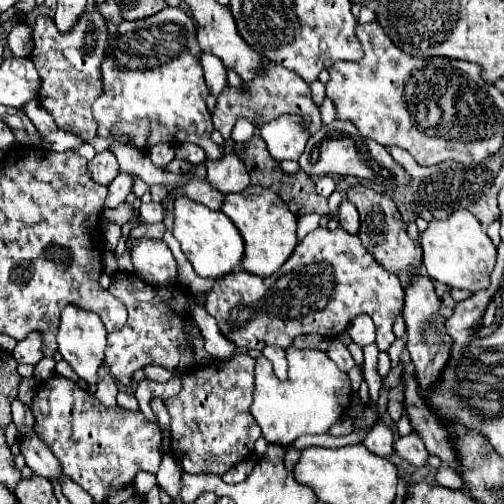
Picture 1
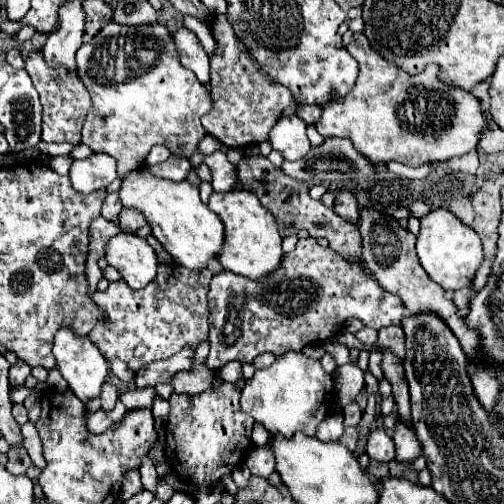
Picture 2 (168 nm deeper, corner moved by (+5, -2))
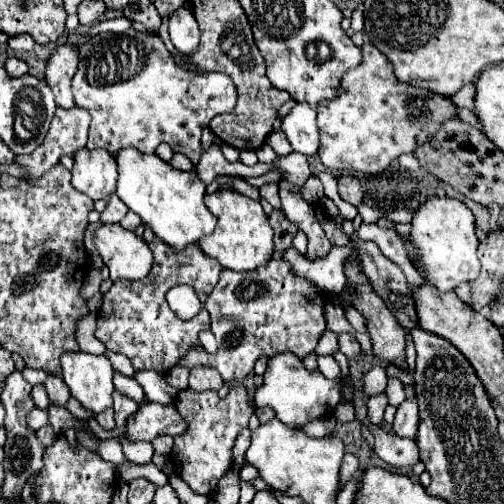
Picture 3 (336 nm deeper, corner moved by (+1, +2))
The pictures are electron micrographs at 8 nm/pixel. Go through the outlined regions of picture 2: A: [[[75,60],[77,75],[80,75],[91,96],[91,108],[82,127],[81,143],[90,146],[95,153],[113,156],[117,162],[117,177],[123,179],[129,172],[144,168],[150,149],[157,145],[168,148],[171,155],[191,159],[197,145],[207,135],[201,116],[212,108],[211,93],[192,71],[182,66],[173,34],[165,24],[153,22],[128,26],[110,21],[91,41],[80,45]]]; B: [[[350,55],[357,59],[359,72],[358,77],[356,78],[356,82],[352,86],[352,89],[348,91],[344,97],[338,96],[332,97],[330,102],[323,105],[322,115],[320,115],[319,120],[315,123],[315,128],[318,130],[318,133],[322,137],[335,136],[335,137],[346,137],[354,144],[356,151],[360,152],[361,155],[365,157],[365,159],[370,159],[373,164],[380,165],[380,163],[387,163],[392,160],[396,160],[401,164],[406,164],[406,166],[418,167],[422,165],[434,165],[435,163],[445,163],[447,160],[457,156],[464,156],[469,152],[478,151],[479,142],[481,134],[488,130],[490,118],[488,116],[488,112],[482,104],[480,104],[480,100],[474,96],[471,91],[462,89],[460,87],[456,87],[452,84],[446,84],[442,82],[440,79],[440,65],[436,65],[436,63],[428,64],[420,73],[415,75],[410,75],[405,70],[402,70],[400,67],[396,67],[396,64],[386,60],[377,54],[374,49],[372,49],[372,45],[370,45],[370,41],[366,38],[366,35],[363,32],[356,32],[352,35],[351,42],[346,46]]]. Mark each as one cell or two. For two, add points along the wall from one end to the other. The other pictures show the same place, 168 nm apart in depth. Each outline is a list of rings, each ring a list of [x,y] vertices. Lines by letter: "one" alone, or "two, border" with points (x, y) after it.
A: one
B: one

